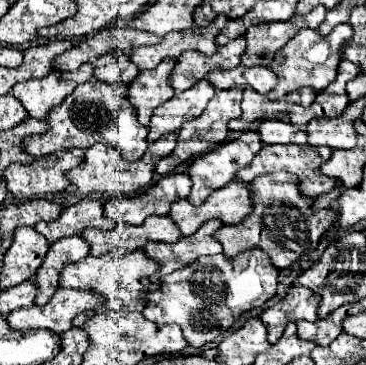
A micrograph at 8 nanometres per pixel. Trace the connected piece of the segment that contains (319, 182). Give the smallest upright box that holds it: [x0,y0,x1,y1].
[239,145,339,197]

